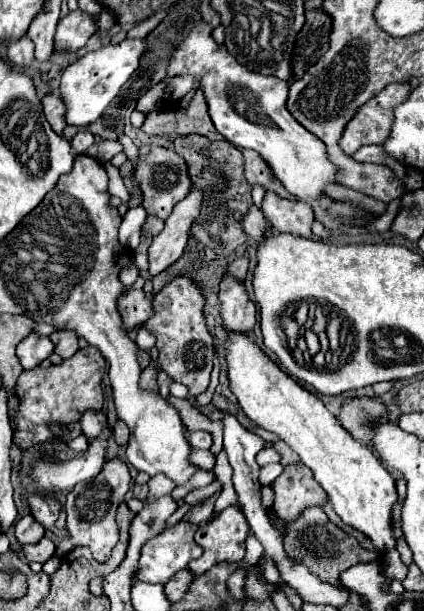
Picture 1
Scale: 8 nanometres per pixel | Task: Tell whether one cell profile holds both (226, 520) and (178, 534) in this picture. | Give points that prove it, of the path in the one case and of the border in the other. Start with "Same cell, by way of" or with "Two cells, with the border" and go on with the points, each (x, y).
Two cells, with the border (187, 568), (191, 561), (198, 559), (203, 554), (203, 548), (197, 545), (197, 542), (194, 540), (198, 526)

